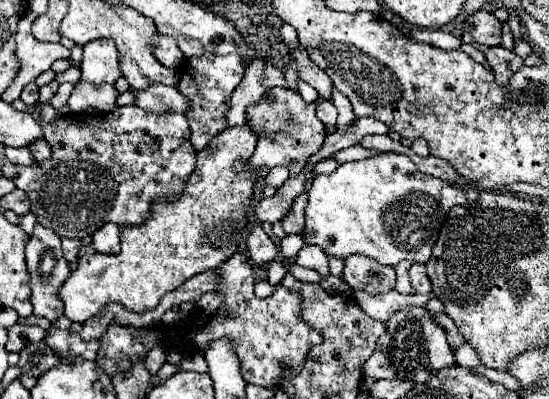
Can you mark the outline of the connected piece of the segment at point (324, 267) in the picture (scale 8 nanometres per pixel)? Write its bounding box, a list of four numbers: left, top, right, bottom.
[296,245,330,277]

